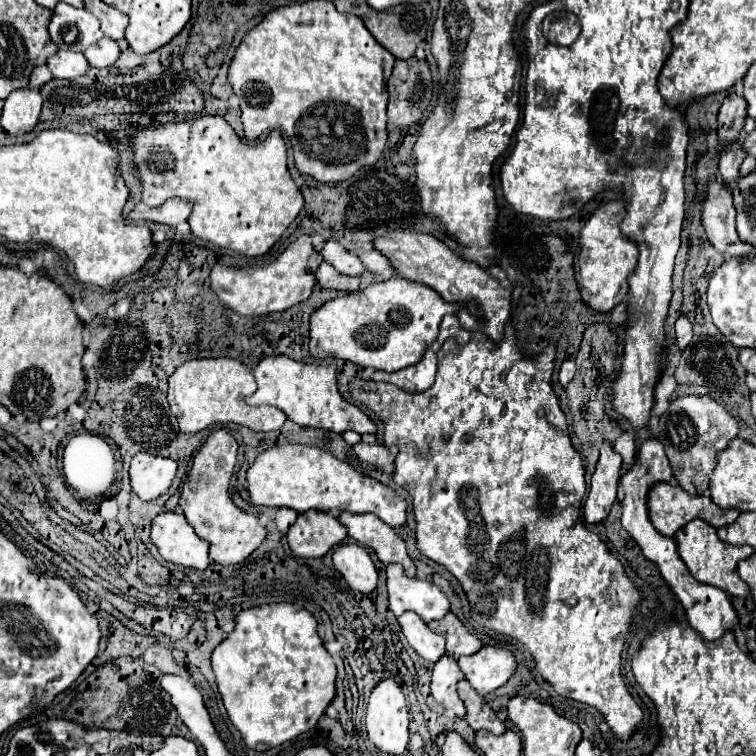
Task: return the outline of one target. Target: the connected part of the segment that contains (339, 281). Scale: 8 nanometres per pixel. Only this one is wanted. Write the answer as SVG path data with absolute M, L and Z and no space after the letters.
M326 261L320 263L320 267L316 271L316 281L324 289L336 289L336 291L358 291L358 287L360 287L360 277L342 275Z

